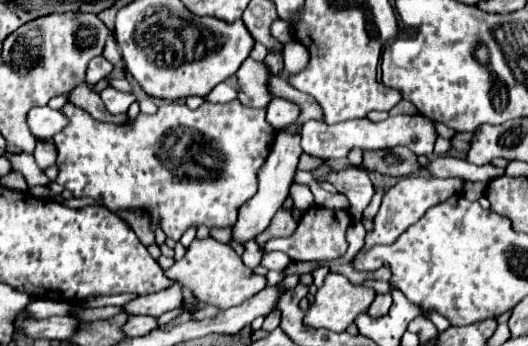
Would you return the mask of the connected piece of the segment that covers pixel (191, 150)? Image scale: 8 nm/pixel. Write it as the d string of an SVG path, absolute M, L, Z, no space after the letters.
M239 99L225 105L203 103L195 111L181 103L169 103L161 105L155 115L139 113L133 123L125 125L101 123L73 103L65 103L61 113L69 123L53 137L59 151L59 175L55 183L71 191L73 197L91 197L99 201L115 215L127 209L147 211L151 217L151 231L161 225L165 235L173 241L179 241L189 227L207 225L209 229L231 229L237 221L237 209L247 201L247 197L257 193L257 171L267 161L275 141L275 129L267 123L265 109L245 107Z

